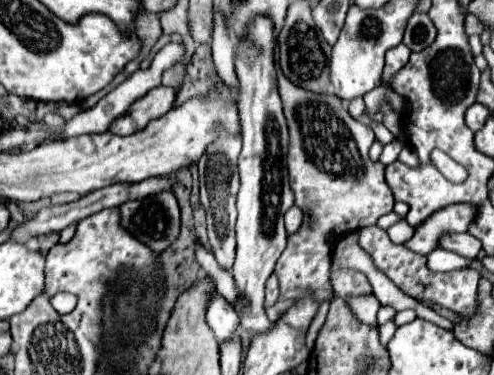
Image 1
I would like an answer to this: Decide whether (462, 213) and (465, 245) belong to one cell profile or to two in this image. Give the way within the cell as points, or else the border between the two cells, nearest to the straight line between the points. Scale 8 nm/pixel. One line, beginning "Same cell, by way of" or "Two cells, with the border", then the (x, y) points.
Two cells, with the border (440, 247), (441, 239), (445, 235), (464, 233), (468, 231)

